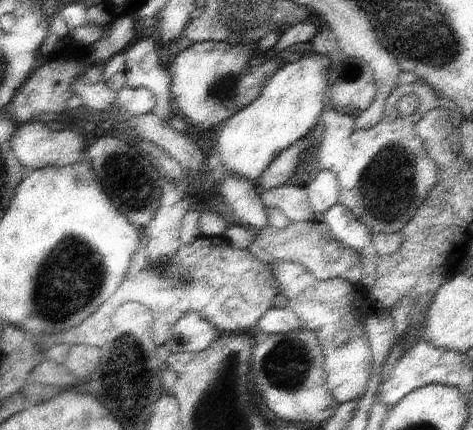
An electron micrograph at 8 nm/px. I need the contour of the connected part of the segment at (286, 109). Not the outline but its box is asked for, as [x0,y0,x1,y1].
[216,53,334,185]

